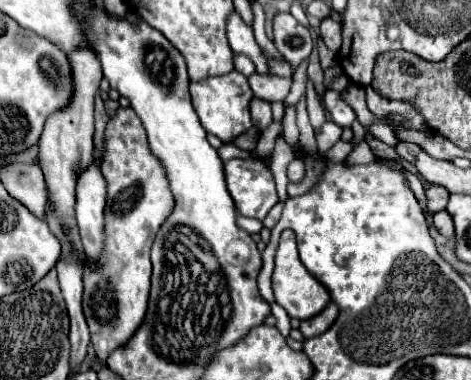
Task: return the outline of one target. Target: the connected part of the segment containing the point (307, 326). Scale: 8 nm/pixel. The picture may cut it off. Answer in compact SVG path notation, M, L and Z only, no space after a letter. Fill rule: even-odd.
M329 302L323 312L319 312L317 316L313 316L313 318L309 318L309 320L303 320L299 330L303 332L305 338L319 336L319 334L323 334L323 332L333 324L335 316L337 316L337 306L335 306L333 302Z

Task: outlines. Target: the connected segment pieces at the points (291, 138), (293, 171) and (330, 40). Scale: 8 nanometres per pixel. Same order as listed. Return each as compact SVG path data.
M287 106L285 108L285 114L283 114L283 132L285 132L285 140L295 144L297 138L299 138L299 130L297 130L297 124L295 124L295 106Z
M293 160L287 168L287 176L291 182L299 182L303 176L305 176L305 166L303 166L303 160Z
M325 18L325 20L321 20L321 24L319 24L319 32L321 32L321 38L323 38L325 46L327 46L331 52L337 52L339 46L341 46L339 22L335 22L333 18Z

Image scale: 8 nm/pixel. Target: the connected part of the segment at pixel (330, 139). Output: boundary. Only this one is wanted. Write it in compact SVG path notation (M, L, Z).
M325 122L321 130L317 130L317 146L319 146L319 154L325 154L341 136L341 126L333 124L333 122Z

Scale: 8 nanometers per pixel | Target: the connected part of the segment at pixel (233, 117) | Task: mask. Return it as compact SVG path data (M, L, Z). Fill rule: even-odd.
M233 70L223 76L211 76L203 82L191 84L191 102L193 108L201 120L201 126L215 134L223 144L231 144L237 136L247 132L251 128L251 116L249 116L249 100L253 98L251 86L247 84L247 78Z

